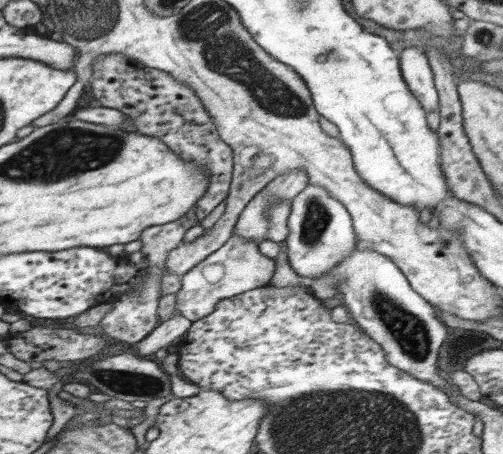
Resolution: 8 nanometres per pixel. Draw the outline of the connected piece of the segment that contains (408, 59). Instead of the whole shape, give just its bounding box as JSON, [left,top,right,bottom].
[399,46,440,112]

